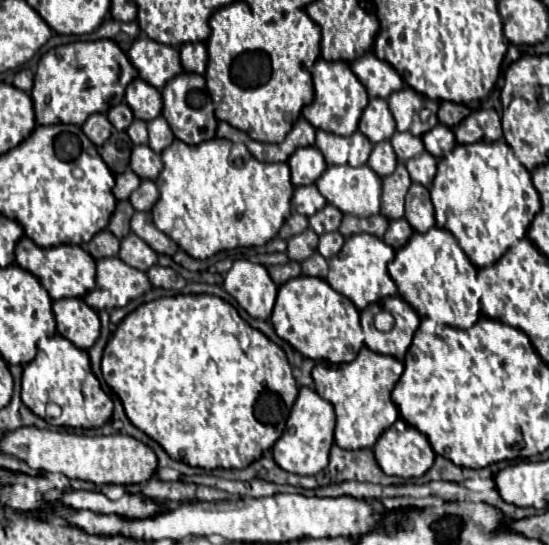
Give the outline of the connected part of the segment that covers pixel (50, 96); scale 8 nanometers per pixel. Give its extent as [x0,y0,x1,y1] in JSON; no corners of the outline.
[30,41,136,125]

